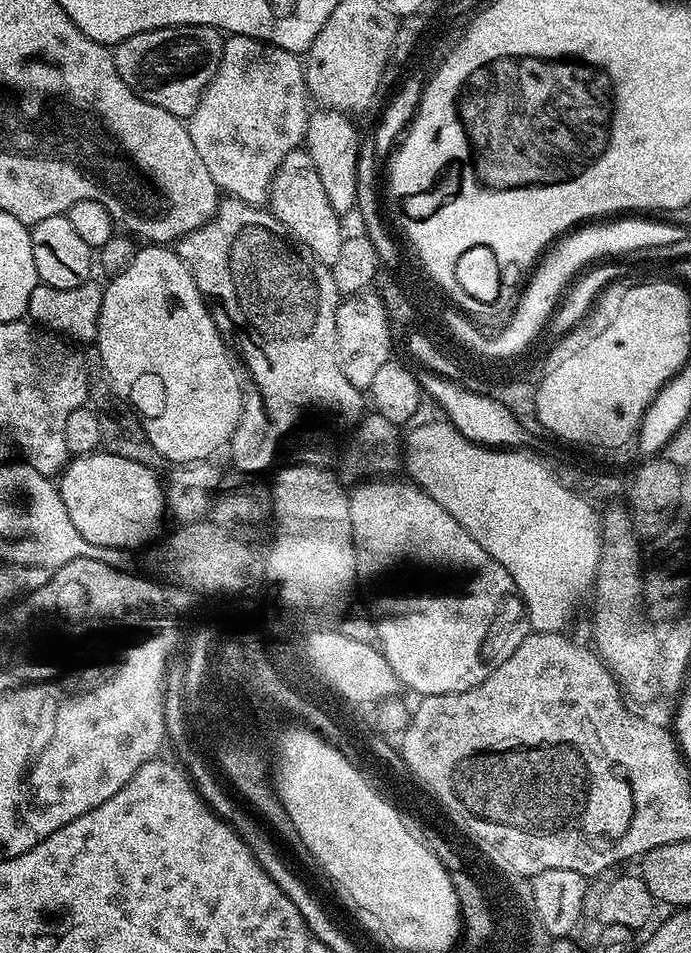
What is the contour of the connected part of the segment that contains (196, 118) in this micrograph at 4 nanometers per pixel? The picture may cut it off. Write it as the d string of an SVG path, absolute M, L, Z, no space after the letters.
M229 35L225 39L218 70L200 95L198 106L186 120L190 142L194 142L198 155L221 193L247 204L268 204L273 174L286 154L297 151L304 144L310 115L308 104L310 97L308 85L304 82L304 64L297 53L249 36Z

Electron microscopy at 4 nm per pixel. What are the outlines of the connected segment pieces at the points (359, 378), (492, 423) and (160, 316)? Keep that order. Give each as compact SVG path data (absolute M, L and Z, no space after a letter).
M375 290L356 292L353 296L343 297L336 315L336 329L338 362L342 374L346 374L350 386L361 390L371 389L380 367L386 366L386 362L394 356L394 341L388 325L386 306L382 306L382 298Z
M420 370L417 373L421 389L434 399L448 422L468 440L487 447L499 448L520 448L531 440L531 433L527 432L518 422L518 418L514 417L514 414L511 414L510 410L507 410L506 406L498 402L494 396L479 394L459 383L443 378L436 372L430 372Z
M144 246L137 251L134 262L130 262L130 266L126 266L126 270L122 270L116 276L111 277L107 283L103 285L104 297L102 298L101 314L98 318L94 347L102 354L102 366L106 370L108 380L112 383L113 390L139 416L142 426L146 430L146 438L150 438L154 450L158 450L158 454L165 461L172 460L171 463L173 465L178 465L215 457L215 452L223 444L225 447L231 441L234 430L242 422L243 416L240 415L244 412L244 388L240 385L240 376L236 373L235 366L232 365L233 353L230 351L225 337L221 336L219 330L216 329L211 307L198 290L198 286L190 274L186 262L182 262L180 255L171 247Z

